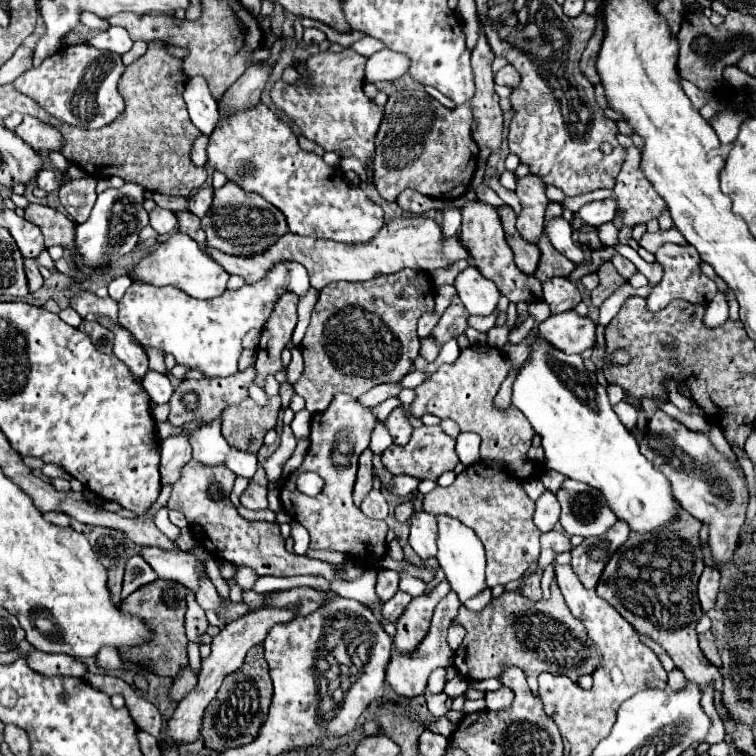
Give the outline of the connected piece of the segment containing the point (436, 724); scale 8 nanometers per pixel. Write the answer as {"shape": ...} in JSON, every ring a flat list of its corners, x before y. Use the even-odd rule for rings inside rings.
{"shape":[[445,715,436,718,432,724,427,724,426,728,430,729,434,733,438,733,446,737,449,737,452,733,450,732,450,721]]}

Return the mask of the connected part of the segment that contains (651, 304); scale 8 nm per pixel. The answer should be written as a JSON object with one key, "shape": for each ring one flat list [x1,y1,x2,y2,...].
{"shape":[[666,243,656,251,656,261,660,261,664,265,664,277,658,283,658,287,648,295,646,299,646,307,648,309,664,309,672,299,684,299,684,301,698,301,702,305,708,305,718,287,712,279,708,279,702,271,700,271,700,255,694,247,684,247,684,245,674,245,674,243]]}

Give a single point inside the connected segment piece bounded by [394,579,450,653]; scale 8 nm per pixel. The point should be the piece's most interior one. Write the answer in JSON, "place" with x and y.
{"place":[410,629]}

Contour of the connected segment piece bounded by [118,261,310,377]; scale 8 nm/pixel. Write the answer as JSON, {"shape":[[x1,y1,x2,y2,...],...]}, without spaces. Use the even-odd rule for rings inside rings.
{"shape":[[282,261,254,285,224,291,214,299,194,299,172,285,154,287,146,283,132,283,118,301,118,323,126,327,142,347,172,353,180,365,198,369,204,377,230,377,238,373,244,335,252,327,264,327,264,321,268,321,278,297,290,291,290,283,298,283,298,295,308,291,310,283,304,265,298,265,296,261]]}

